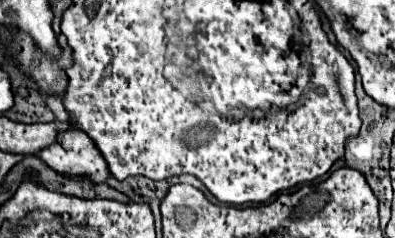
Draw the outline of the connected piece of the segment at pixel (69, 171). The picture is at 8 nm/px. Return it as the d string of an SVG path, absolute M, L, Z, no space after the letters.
M58 123L58 127L62 133L56 143L38 153L46 165L70 177L88 175L90 181L104 183L110 177L110 171L106 171L106 159L98 155L94 141L88 135L82 135L82 131L70 129L66 123Z

